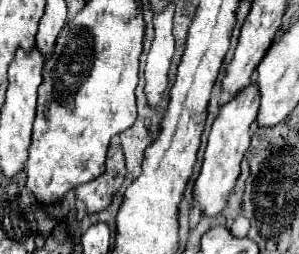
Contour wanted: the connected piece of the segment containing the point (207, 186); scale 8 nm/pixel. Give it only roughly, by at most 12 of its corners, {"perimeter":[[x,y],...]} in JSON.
{"perimeter":[[257,84],[229,98],[211,126],[195,200],[217,216],[241,172],[257,118]]}

